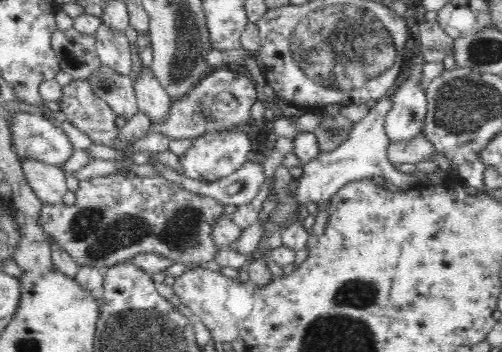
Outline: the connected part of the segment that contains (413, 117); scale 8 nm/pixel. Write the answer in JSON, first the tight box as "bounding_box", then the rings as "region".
{"bounding_box":[384,64,428,143],"region":[[[412,64],[407,79],[391,93],[392,110],[387,114],[384,128],[391,143],[404,142],[424,132],[428,114],[426,88],[421,82],[422,64]]]}

